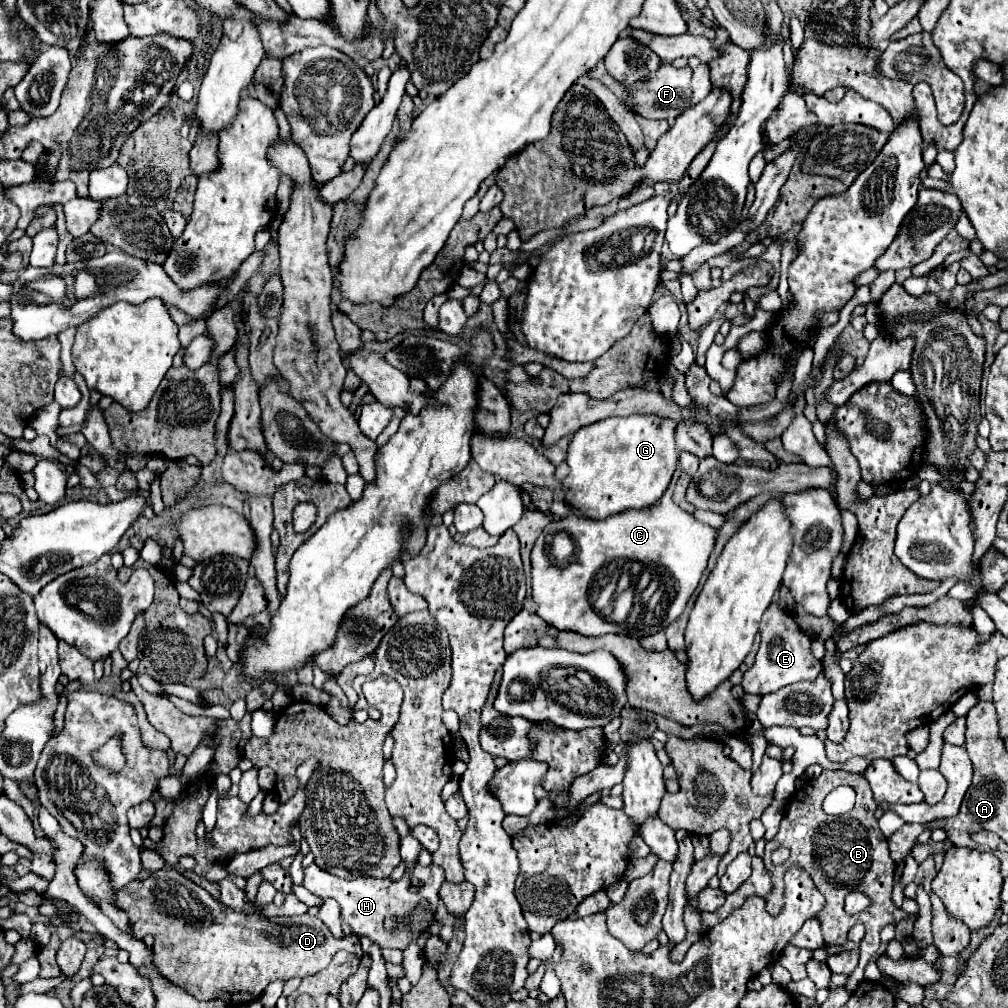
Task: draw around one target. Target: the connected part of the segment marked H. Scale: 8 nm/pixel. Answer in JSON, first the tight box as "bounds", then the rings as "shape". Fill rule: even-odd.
{"bounds":[304,862,446,950],"shape":[[[314,862],[306,868],[306,876],[304,876],[304,884],[308,886],[308,890],[320,898],[334,898],[338,900],[340,908],[342,908],[342,920],[358,934],[358,936],[368,936],[372,942],[376,942],[380,948],[398,948],[404,950],[406,948],[406,940],[408,932],[398,930],[396,934],[386,932],[384,928],[384,920],[388,916],[398,916],[404,918],[422,898],[426,898],[432,906],[432,910],[436,910],[440,906],[440,894],[438,890],[442,888],[442,884],[446,882],[444,876],[444,868],[430,864],[430,866],[420,866],[416,864],[414,868],[408,870],[408,874],[404,874],[400,880],[378,880],[378,878],[354,878],[354,880],[342,880],[338,876],[332,876],[330,872],[324,872],[320,866],[316,866]]]}

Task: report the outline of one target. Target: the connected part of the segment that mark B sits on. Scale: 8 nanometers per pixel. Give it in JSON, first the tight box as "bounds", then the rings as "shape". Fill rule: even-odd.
{"bounds":[764,770,918,992],"shape":[[[822,770],[822,774],[818,778],[806,780],[802,784],[802,788],[796,790],[796,794],[792,796],[792,800],[786,806],[778,834],[766,842],[766,852],[764,852],[764,866],[772,878],[772,892],[764,898],[766,910],[770,914],[778,914],[782,908],[784,872],[792,866],[800,866],[812,876],[816,888],[826,898],[826,906],[816,914],[822,922],[822,932],[824,932],[826,944],[844,944],[848,940],[846,936],[854,924],[866,926],[866,936],[860,942],[858,968],[848,976],[848,980],[844,984],[844,988],[848,988],[848,992],[854,992],[856,986],[864,980],[864,966],[876,954],[876,950],[880,946],[880,930],[892,922],[902,922],[906,918],[914,918],[914,920],[918,918],[918,914],[906,914],[900,906],[896,906],[892,902],[896,862],[890,858],[888,840],[880,832],[878,820],[874,818],[876,808],[878,806],[872,800],[872,790],[868,786],[868,780],[862,774],[850,774],[844,770],[836,770],[836,772]],[[840,784],[848,784],[854,788],[856,806],[848,814],[828,816],[822,812],[822,800],[830,790],[834,790]],[[780,846],[786,846],[790,850],[790,858],[782,866],[774,866],[770,862],[770,856]],[[854,890],[860,890],[866,896],[870,896],[874,904],[866,912],[850,916],[844,912],[844,896]]]}

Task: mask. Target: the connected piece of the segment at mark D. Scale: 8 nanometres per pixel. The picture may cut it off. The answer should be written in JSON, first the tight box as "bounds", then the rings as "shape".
{"bounds":[116,868,364,1006],"shape":[[[162,868],[146,880],[132,882],[124,890],[118,890],[116,904],[128,914],[130,932],[134,938],[152,936],[154,938],[154,962],[158,970],[172,980],[174,984],[186,988],[198,1000],[222,998],[228,1006],[242,1006],[252,1000],[258,1000],[264,988],[276,980],[290,980],[294,976],[304,978],[328,968],[332,956],[338,950],[348,950],[358,958],[364,956],[360,948],[360,938],[356,934],[346,934],[340,940],[328,932],[326,924],[318,916],[286,916],[286,918],[268,918],[262,914],[244,914],[232,908],[226,908],[216,898],[212,898],[204,888],[188,880],[176,870]]]}

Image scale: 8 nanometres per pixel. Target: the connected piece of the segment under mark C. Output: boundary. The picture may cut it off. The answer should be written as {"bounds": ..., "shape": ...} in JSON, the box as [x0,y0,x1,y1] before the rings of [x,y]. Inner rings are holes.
{"bounds":[531,460,716,636],"shape":[[[678,460],[674,476],[662,500],[658,500],[648,510],[626,510],[606,520],[592,520],[586,516],[574,516],[552,522],[545,533],[568,532],[576,546],[574,560],[558,568],[550,562],[546,554],[544,536],[536,540],[531,552],[531,587],[532,598],[538,604],[536,614],[556,626],[558,630],[574,630],[584,636],[602,636],[608,632],[626,634],[626,624],[606,622],[596,610],[594,602],[600,592],[612,582],[614,576],[620,576],[624,568],[632,576],[644,576],[644,570],[658,580],[660,592],[672,594],[672,620],[684,612],[686,602],[694,594],[702,572],[706,568],[716,530],[698,522],[692,514],[680,510],[672,499],[676,482],[682,469]]]}

